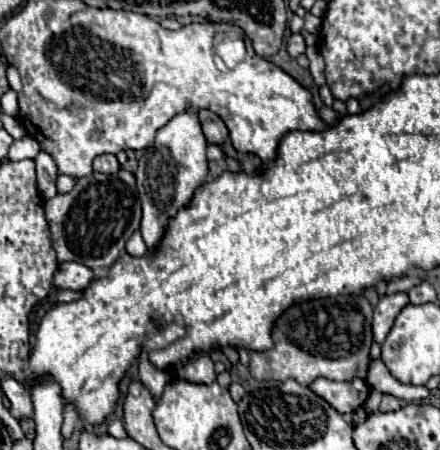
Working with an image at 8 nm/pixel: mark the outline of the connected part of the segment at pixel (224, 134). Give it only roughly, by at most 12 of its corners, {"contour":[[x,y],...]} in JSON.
{"contour":[[202,109],[200,125],[208,143],[222,145],[228,129],[218,115]]}

